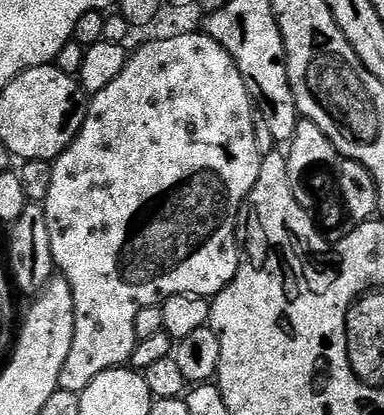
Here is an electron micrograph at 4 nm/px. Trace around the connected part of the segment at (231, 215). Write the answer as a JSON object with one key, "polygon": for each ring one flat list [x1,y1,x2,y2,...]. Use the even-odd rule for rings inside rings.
{"polygon":[[205,31,198,33,178,33,175,37,162,37,159,41,150,41,147,45,142,45,138,50,131,52,126,59,124,71,120,71,120,75,116,75,116,79,112,79,112,83,108,83,108,87,104,87,104,91,93,94,89,98,86,106,86,118,80,127,80,131,76,135,76,139,66,150,53,161,54,170,52,171,52,187,48,187,48,195,44,202,46,206,46,218,48,219,48,239,52,242,52,259,54,260,57,272,66,278,68,287,72,289,72,299,74,300,74,334,72,335,72,351,68,351,68,359,64,359,64,367,60,367,60,379,58,380,58,388,64,391,72,391,79,394,84,391,84,387,88,387,88,383,92,383,92,379,96,379,96,375,100,375,109,369,116,369,125,366,130,360,132,351,139,343,136,335,136,315,140,315,140,311,144,307,152,307,153,305,161,306,162,303,169,299,174,294,189,294,191,297,202,297,212,299,224,287,228,287,228,283,232,283,232,279,238,270,240,260,240,242,238,239,238,219,242,211,242,205,246,202,246,197,252,191,252,187,256,187,256,179,260,175,260,163,262,156,256,151,256,131,254,130,254,114,256,110,253,101,250,99,248,87,244,87,244,79,240,75,240,71,236,67,236,63,232,59,232,55,228,55,228,51,220,43,216,43,216,39,212,39]]}

